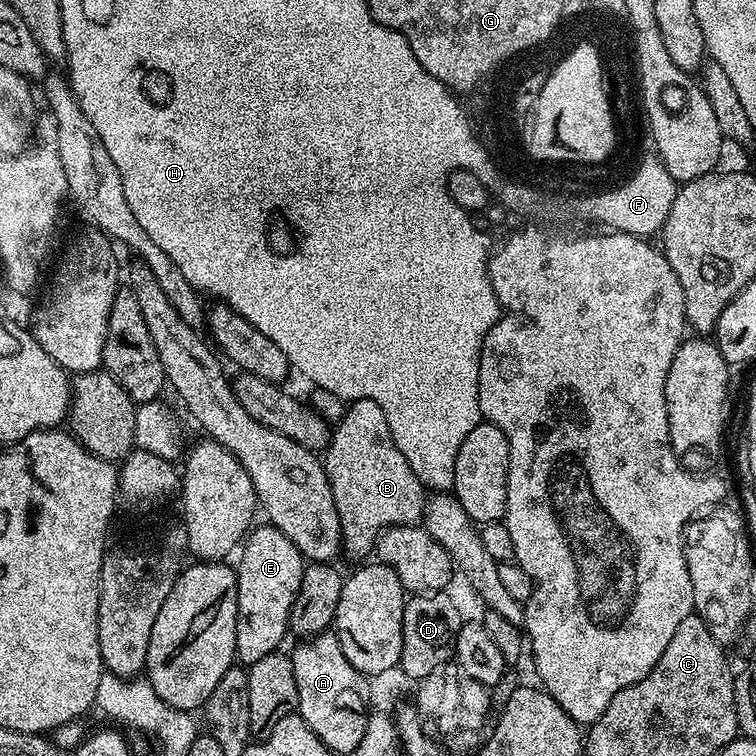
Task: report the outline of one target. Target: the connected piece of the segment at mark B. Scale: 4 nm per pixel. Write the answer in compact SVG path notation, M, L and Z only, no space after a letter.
M353 400L345 407L344 416L332 428L332 437L322 453L322 463L334 494L334 506L338 510L340 542L345 557L353 556L356 562L363 561L367 557L364 555L373 551L376 539L385 528L392 528L395 524L421 523L426 489L414 470L410 470L410 462L406 462L402 450L398 450L390 434L390 426L386 426L386 414L382 414L382 406L378 406L378 402Z

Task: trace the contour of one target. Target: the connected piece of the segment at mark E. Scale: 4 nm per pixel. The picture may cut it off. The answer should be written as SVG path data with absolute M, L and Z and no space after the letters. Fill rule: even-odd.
M264 522L262 526L253 527L243 541L240 552L240 564L235 565L236 589L238 590L238 614L236 615L236 654L241 665L247 666L258 662L258 658L266 658L266 654L277 651L281 647L284 635L289 635L288 619L294 606L294 598L298 594L298 586L302 582L302 574L306 567L304 555L282 534L282 530Z

